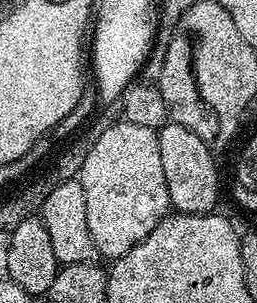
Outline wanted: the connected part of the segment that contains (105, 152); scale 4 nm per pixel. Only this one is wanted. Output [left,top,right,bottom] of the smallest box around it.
[77,121,172,261]

